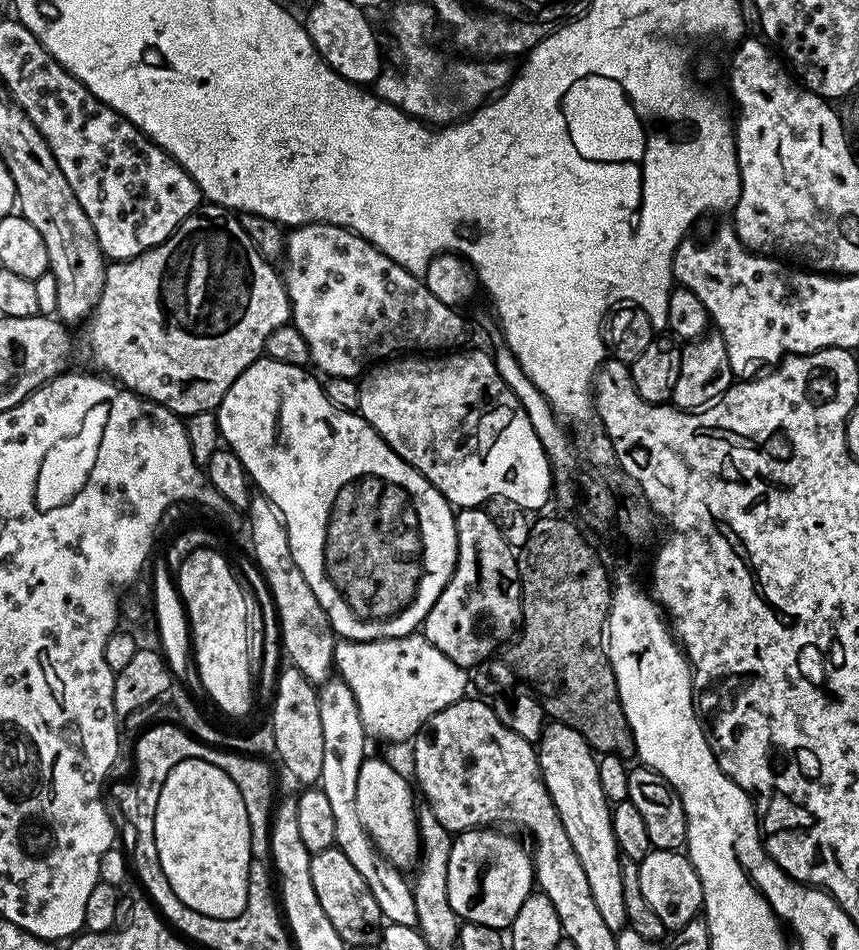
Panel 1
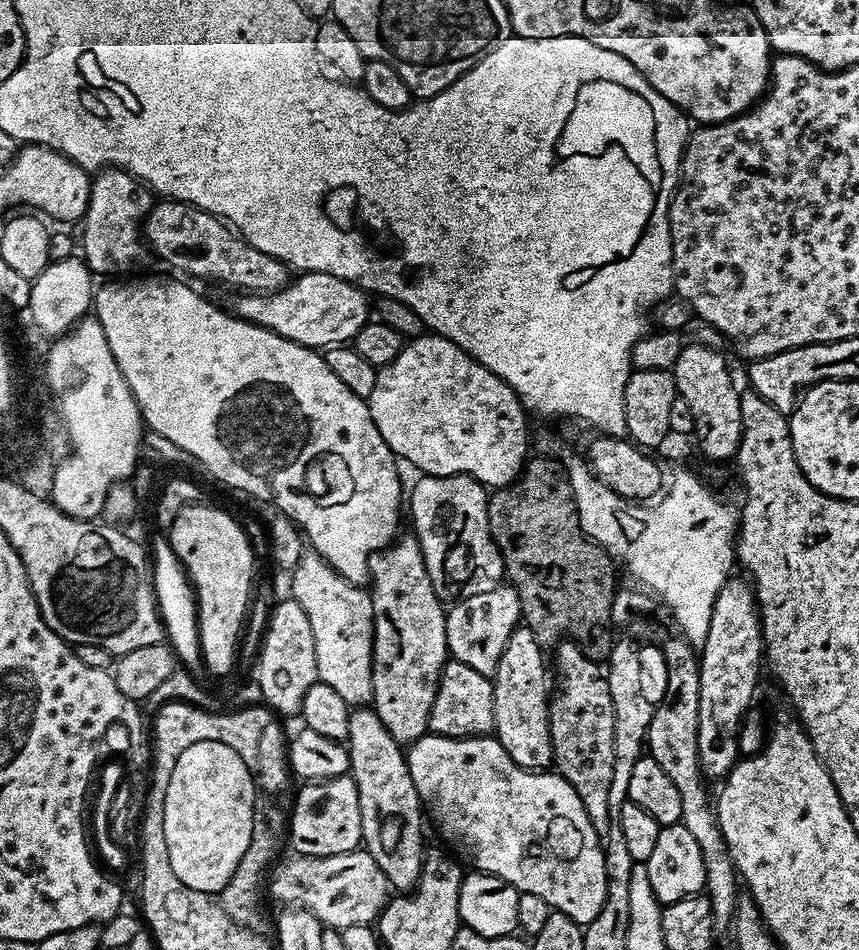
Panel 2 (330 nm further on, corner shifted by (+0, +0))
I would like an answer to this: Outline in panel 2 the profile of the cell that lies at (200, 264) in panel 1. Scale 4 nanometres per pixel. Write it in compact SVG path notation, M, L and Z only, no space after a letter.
M300 272L297 277L297 280L295 277L285 288L277 292L237 295L236 308L234 307L235 315L239 316L241 320L249 320L251 324L262 326L290 342L298 342L307 348L327 350L355 341L358 330L362 330L362 326L369 323L370 320L369 293L362 288L357 288L355 284L348 280L338 278L334 274Z

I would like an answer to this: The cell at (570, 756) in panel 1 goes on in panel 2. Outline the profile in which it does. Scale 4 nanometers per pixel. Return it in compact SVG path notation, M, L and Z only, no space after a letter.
M517 626L510 634L510 642L506 642L506 650L502 650L502 658L498 662L498 670L494 677L494 735L501 746L514 758L514 762L523 768L548 770L552 763L552 739L550 738L550 722L548 706L550 703L550 672L544 669L545 649L534 638L530 629Z

